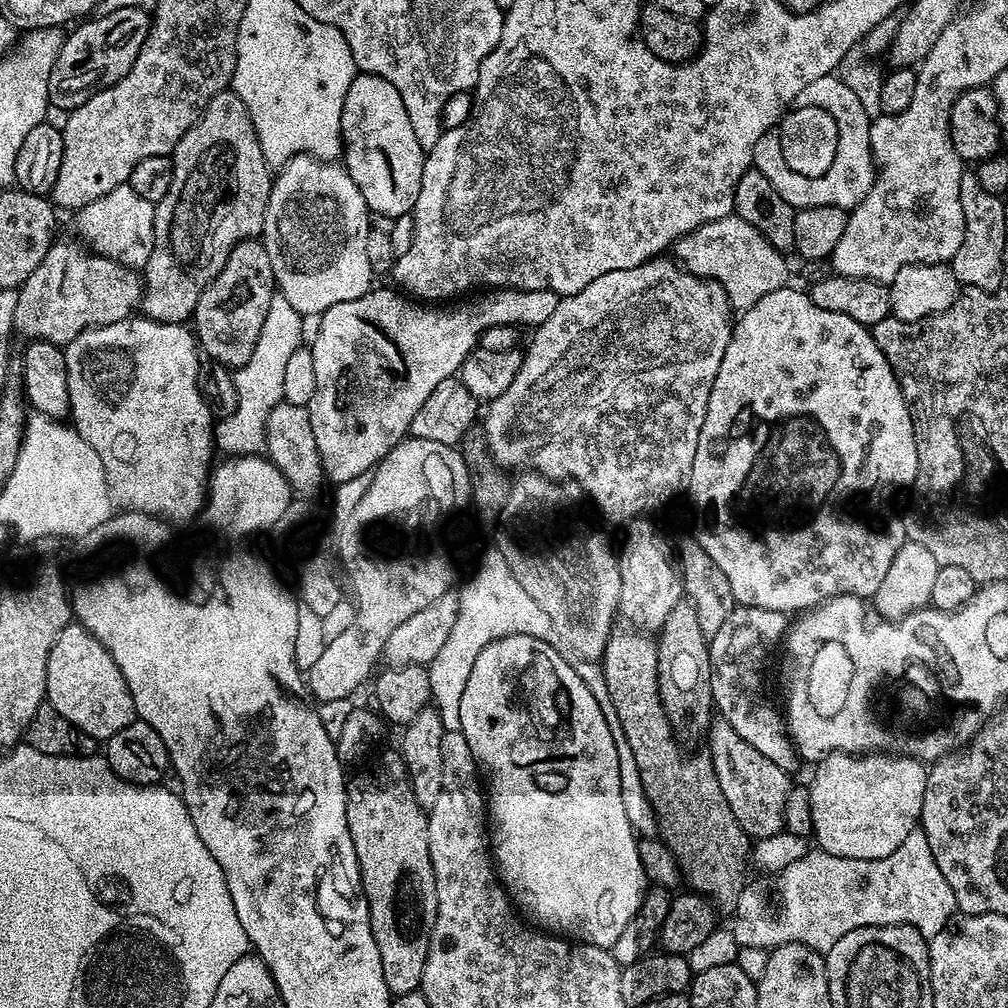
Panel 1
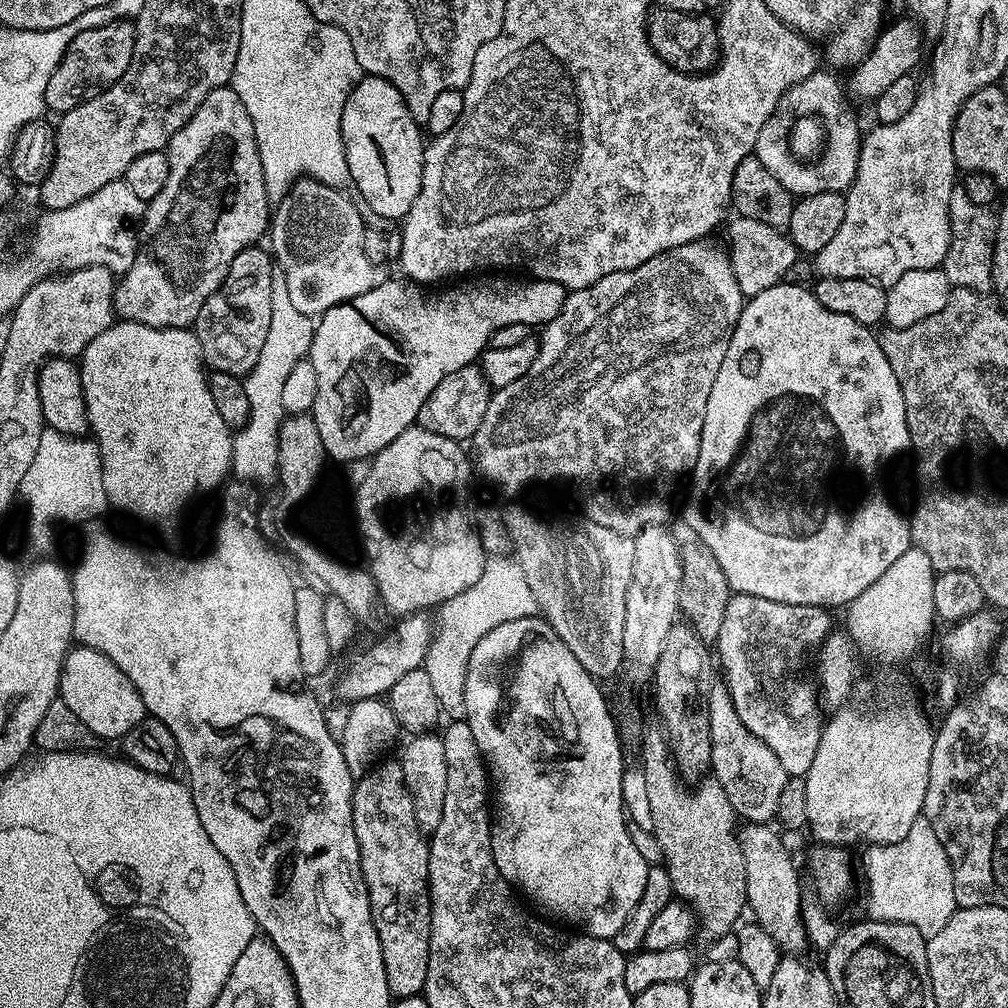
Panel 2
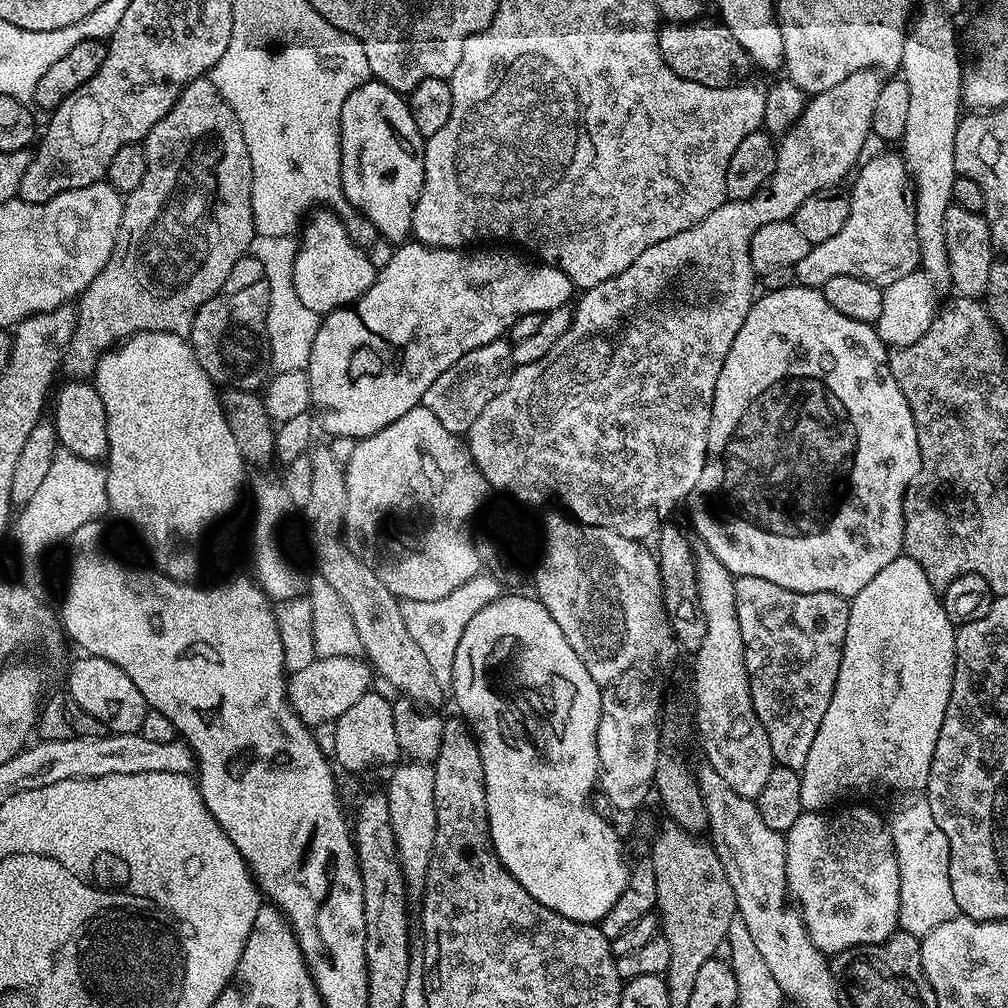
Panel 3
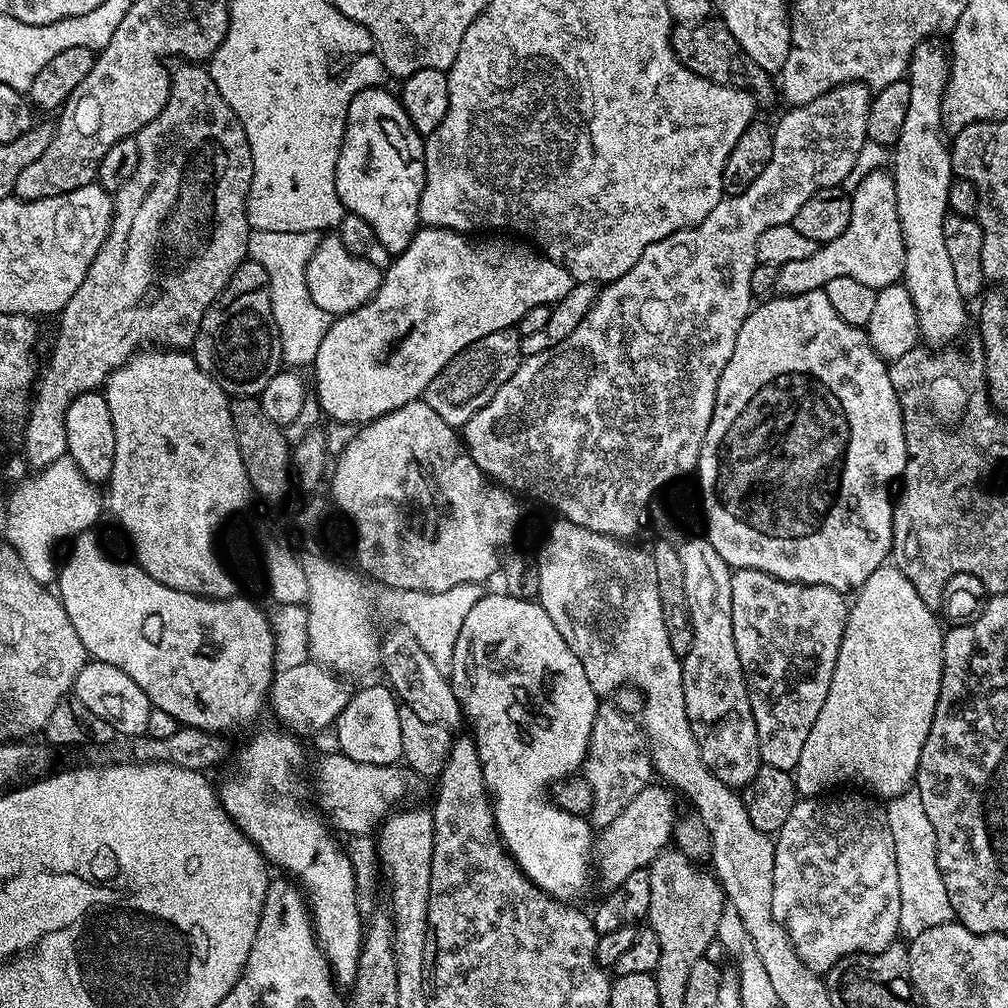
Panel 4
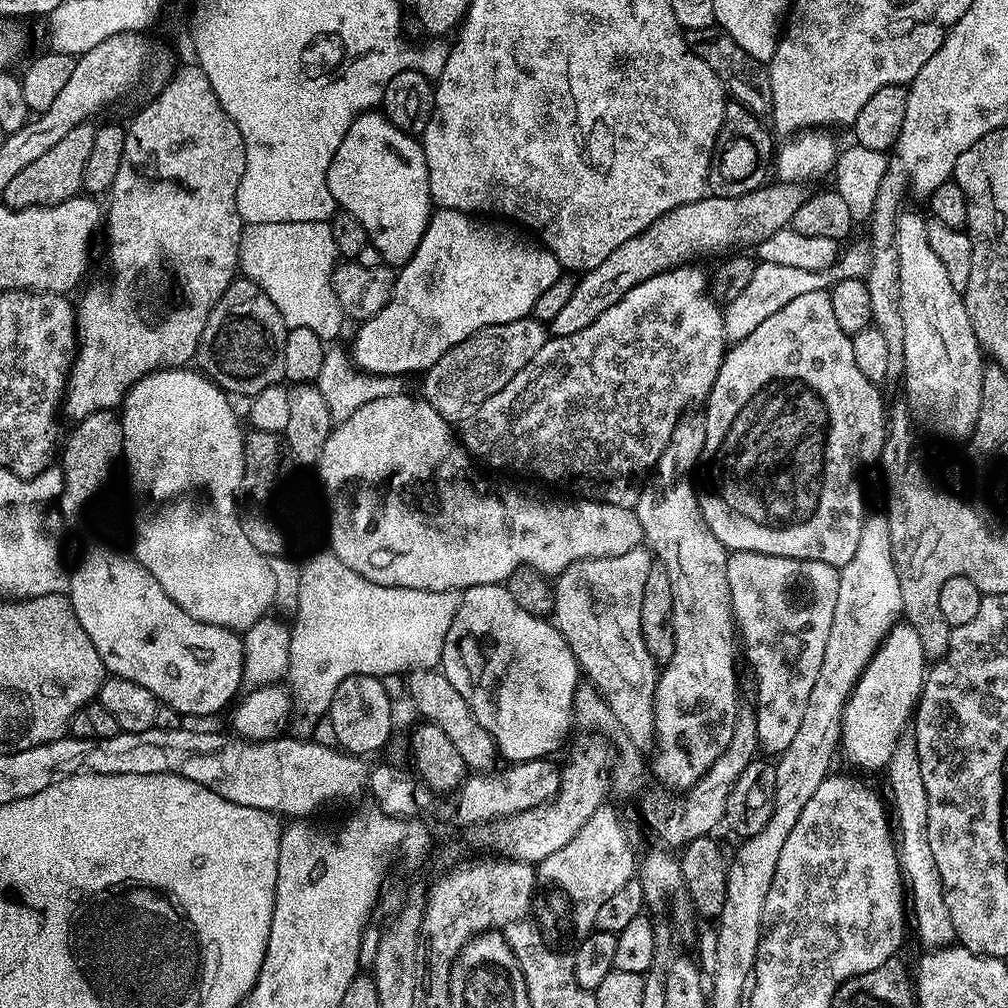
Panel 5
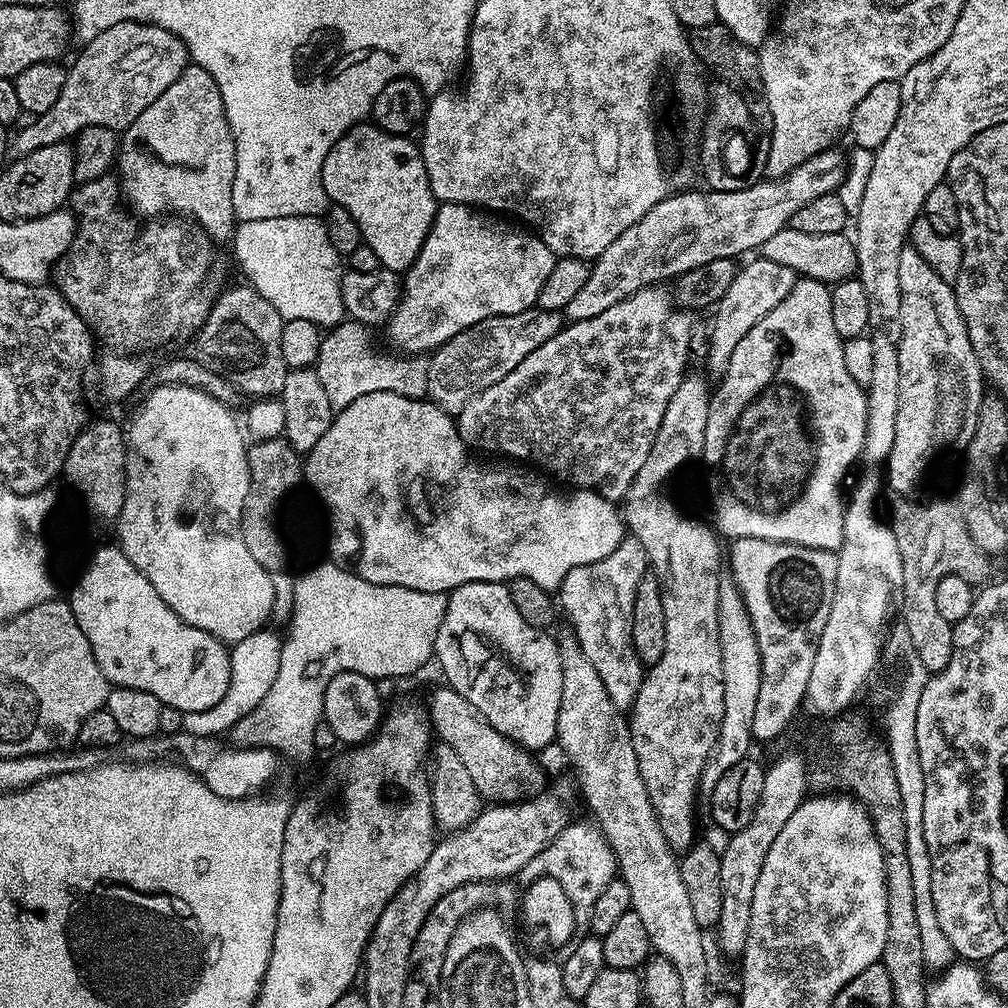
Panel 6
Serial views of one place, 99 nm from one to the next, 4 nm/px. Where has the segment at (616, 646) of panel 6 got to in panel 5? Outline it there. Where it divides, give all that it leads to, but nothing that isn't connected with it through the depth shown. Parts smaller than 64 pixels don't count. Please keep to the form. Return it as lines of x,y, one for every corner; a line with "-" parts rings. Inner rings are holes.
641,546
627,554
575,560
554,580
551,615
555,626
566,638
581,673
596,687
593,689
603,696
620,724
632,724
632,720
628,720
628,700
632,700
632,696
628,696
628,688
644,688
644,692
640,692
640,700
648,700
648,696
654,700
656,698
652,670
658,665
654,657
648,660
651,652
646,648
642,632
642,594
646,591
646,574
650,574
652,563
653,553

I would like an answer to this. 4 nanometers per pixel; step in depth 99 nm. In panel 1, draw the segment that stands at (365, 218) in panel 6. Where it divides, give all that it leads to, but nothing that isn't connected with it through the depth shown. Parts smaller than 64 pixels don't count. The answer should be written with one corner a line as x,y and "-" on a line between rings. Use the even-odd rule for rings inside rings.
358,74
346,90
346,102
342,106
342,134
344,135
343,167
347,168
354,186
362,190
362,198
368,204
369,213
397,218
411,213
418,202
418,190
422,186
422,170
426,149
418,146
414,130
410,126
410,114
402,106
402,94
386,82
386,78

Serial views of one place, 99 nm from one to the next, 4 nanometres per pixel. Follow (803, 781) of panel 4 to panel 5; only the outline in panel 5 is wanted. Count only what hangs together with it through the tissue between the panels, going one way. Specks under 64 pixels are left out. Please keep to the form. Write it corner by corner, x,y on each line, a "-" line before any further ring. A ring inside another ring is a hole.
911,623
889,627
882,643
873,651
871,660
856,679
844,711
840,713
842,752
860,768
887,769
901,743
904,727
913,719
926,679
926,653
920,635

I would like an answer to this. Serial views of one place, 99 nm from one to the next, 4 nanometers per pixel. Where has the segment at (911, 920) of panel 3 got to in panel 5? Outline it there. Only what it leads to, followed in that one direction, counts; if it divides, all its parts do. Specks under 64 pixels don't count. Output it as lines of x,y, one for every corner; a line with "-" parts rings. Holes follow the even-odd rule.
904,742
897,747
896,755
892,757
886,775
888,775
888,788
892,791
890,808
894,813
895,827
898,829
900,870
906,881
907,895
910,897
911,919
912,916
916,919
916,932
920,935
921,942
928,944
924,946
945,945
955,937
956,931
950,922
950,910
946,910
944,887
938,874
938,866
934,866
934,854
930,854
926,786
922,782
922,770
915,743

